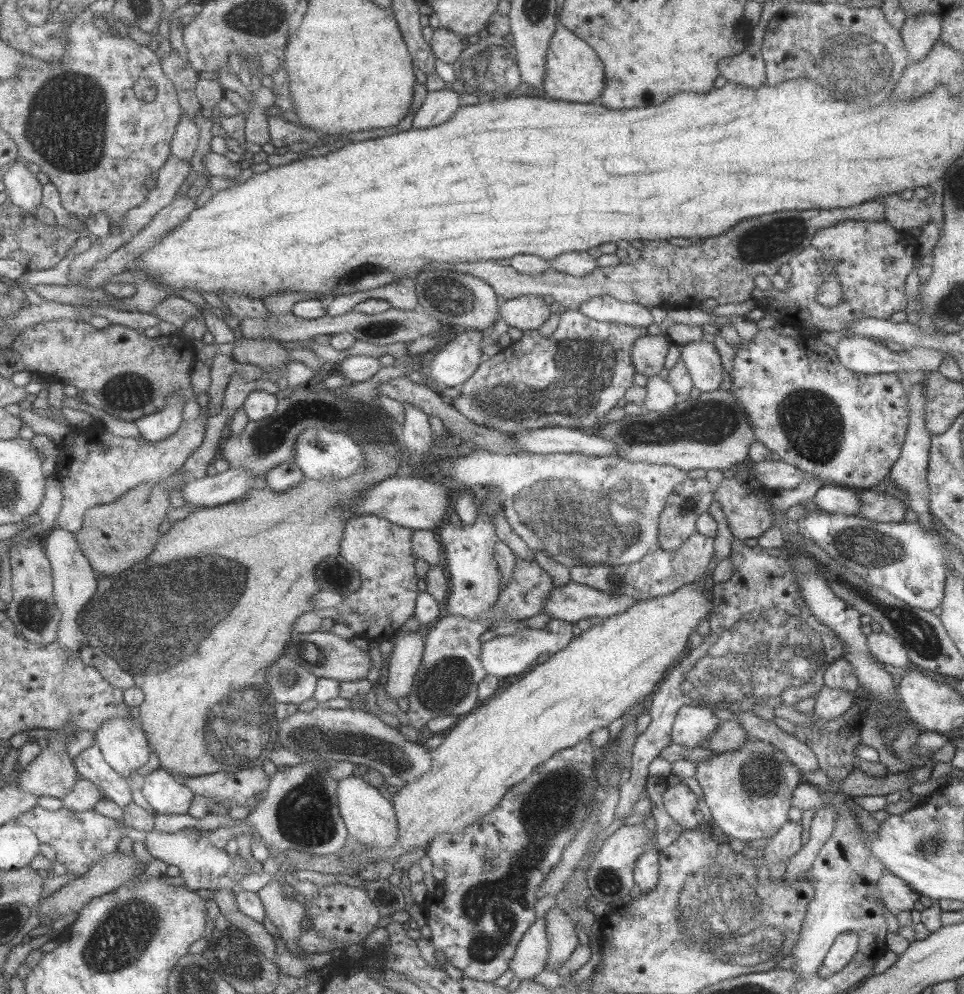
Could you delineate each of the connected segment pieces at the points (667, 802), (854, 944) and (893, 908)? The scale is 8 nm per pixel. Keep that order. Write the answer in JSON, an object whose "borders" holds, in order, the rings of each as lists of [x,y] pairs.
{"borders":[[[[685,784],[671,788],[667,785],[662,794],[665,812],[683,829],[700,825],[701,812],[697,809],[697,797]]],[[[844,930],[835,936],[835,940],[830,944],[827,954],[822,960],[821,966],[817,969],[817,974],[821,978],[827,978],[841,970],[853,956],[858,947],[858,936],[855,931]]],[[[883,871],[883,877],[879,878],[877,890],[879,890],[882,904],[894,917],[901,911],[913,910],[914,902],[921,896],[903,880],[887,871]]]]}

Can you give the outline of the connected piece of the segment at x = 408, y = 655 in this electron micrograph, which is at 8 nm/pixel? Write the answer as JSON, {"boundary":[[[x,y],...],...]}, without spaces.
{"boundary":[[[426,629],[409,631],[395,638],[395,645],[390,653],[387,666],[387,680],[382,689],[391,700],[408,696],[413,682],[413,675],[419,668],[423,654]]]}

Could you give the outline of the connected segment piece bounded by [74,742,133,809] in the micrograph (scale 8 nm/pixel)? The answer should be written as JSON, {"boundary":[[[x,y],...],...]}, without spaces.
{"boundary":[[[99,742],[81,751],[74,758],[81,778],[92,780],[104,794],[105,798],[127,808],[133,802],[133,790],[129,777],[121,776],[105,758]]]}

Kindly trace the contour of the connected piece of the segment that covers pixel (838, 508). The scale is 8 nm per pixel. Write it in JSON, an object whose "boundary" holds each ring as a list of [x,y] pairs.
{"boundary":[[[829,484],[820,485],[811,501],[823,512],[859,516],[857,490],[849,487]]]}

